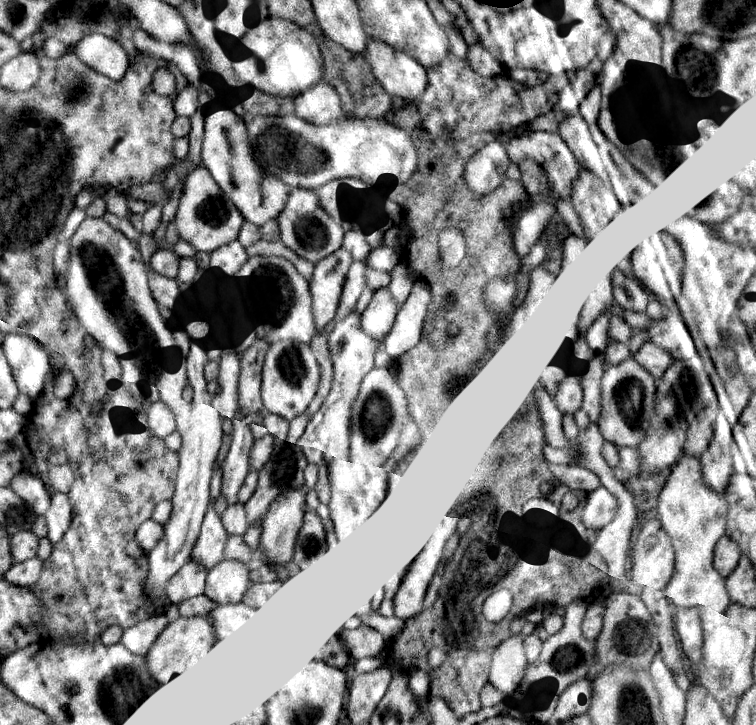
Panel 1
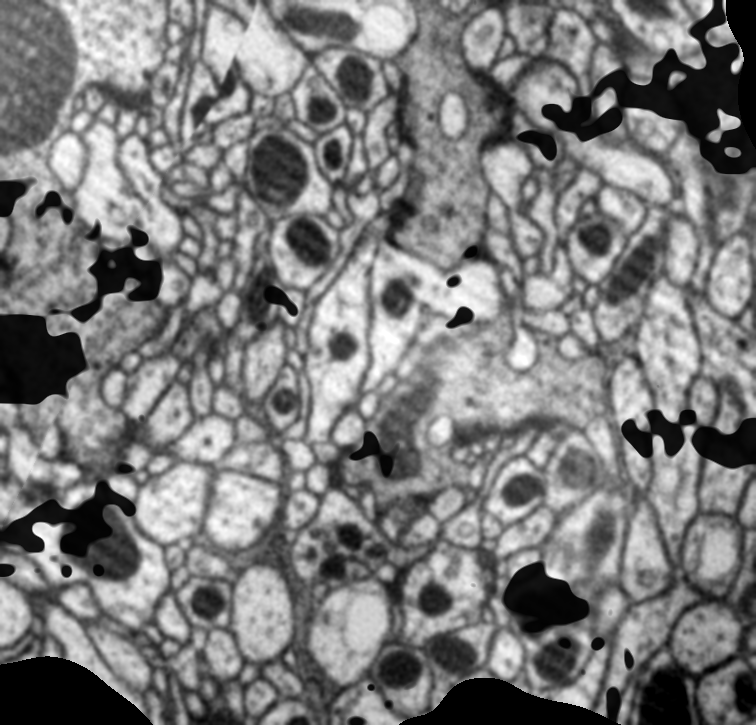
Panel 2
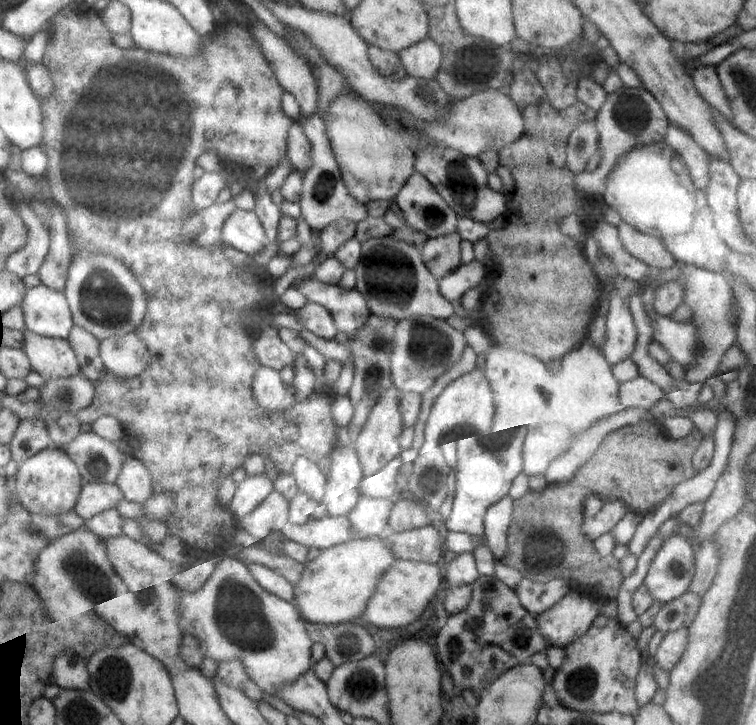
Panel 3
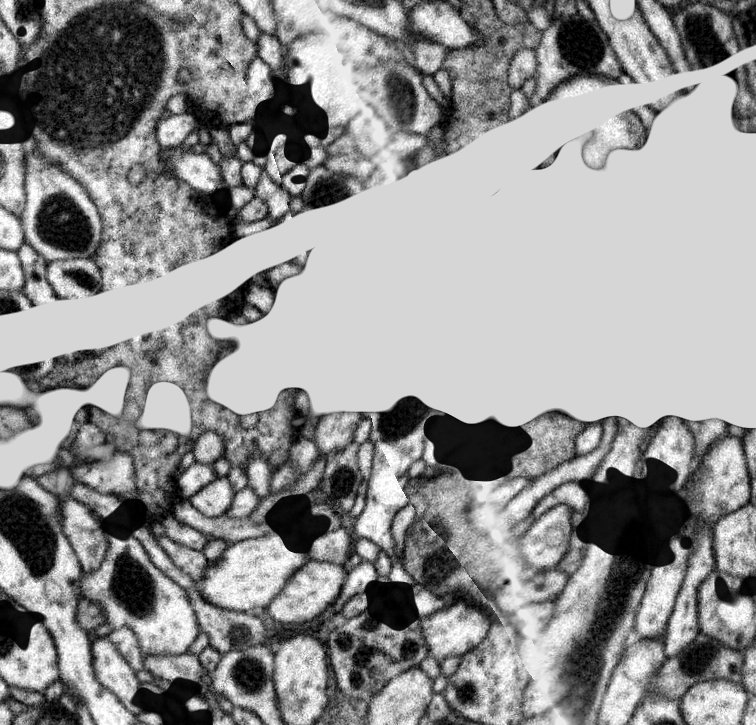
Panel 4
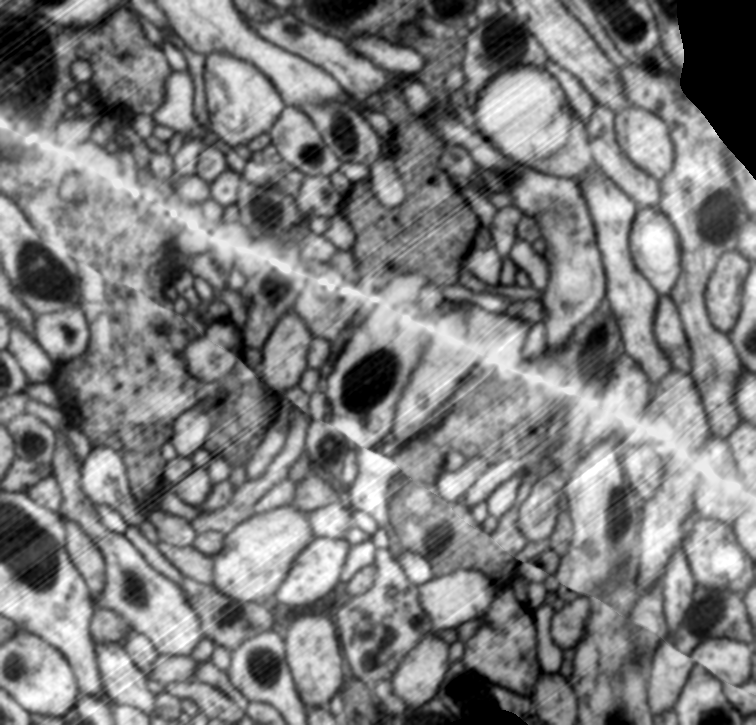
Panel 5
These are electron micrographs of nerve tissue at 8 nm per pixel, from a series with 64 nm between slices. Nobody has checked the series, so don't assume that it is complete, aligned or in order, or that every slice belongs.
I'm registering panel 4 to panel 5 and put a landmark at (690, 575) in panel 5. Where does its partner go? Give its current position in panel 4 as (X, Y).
(694, 618)

